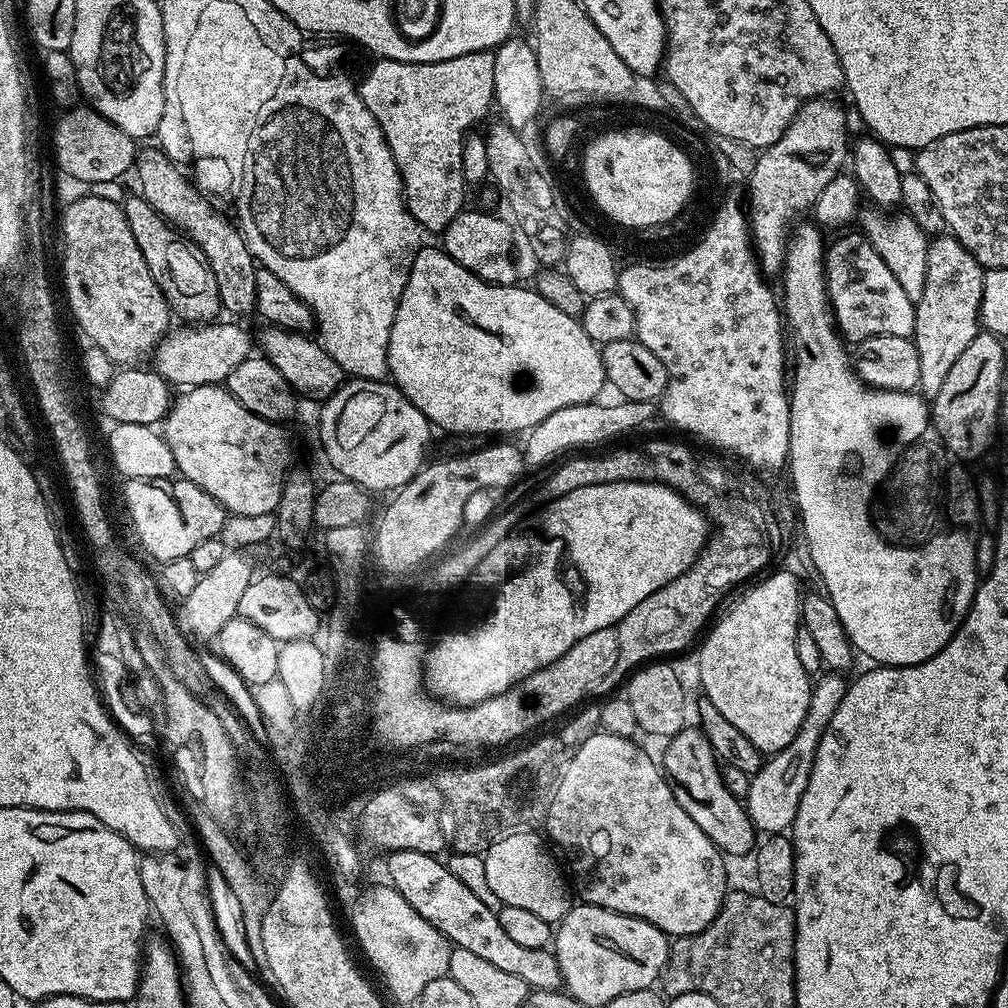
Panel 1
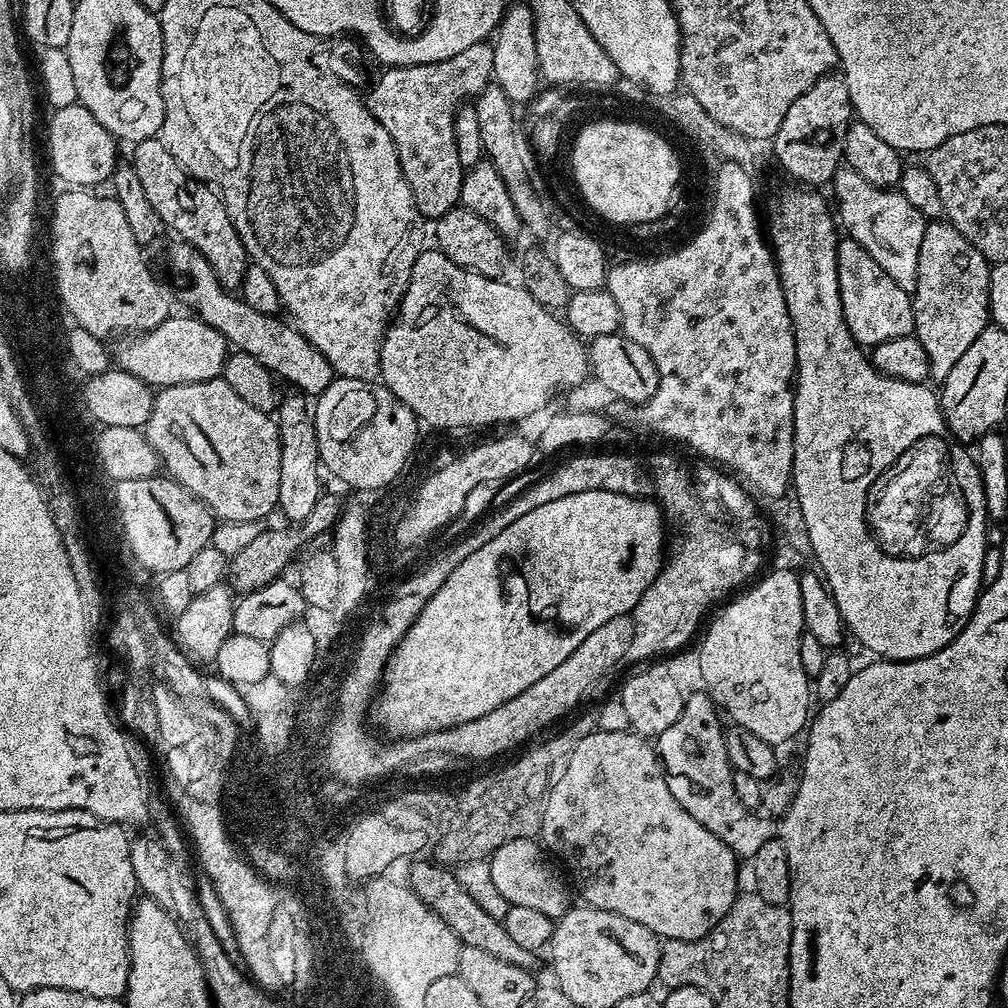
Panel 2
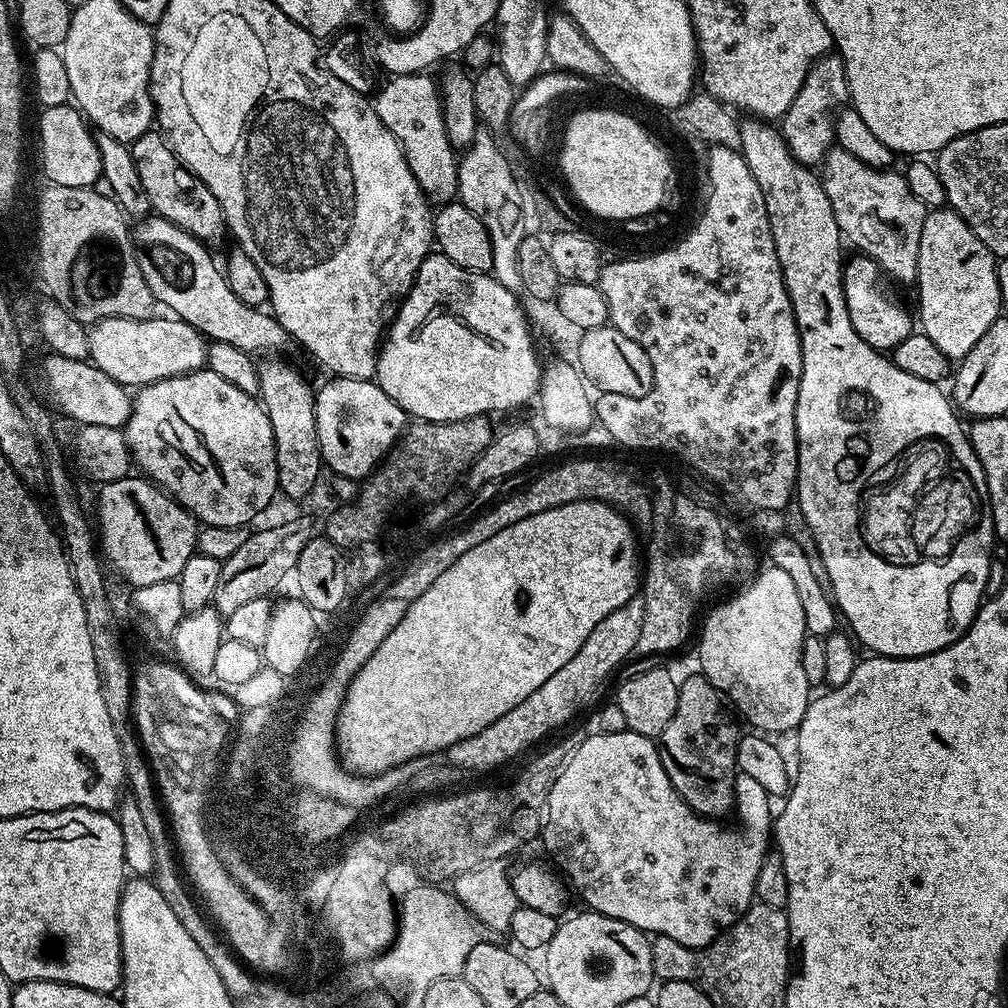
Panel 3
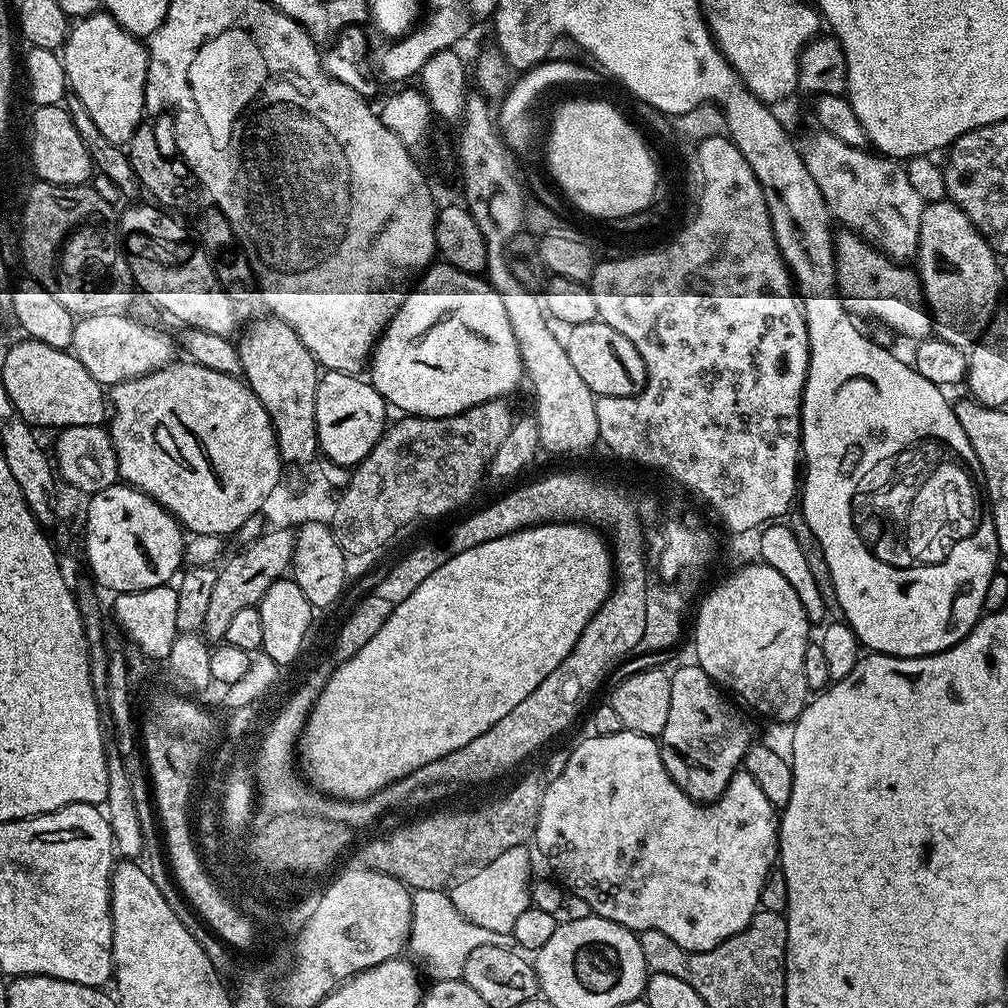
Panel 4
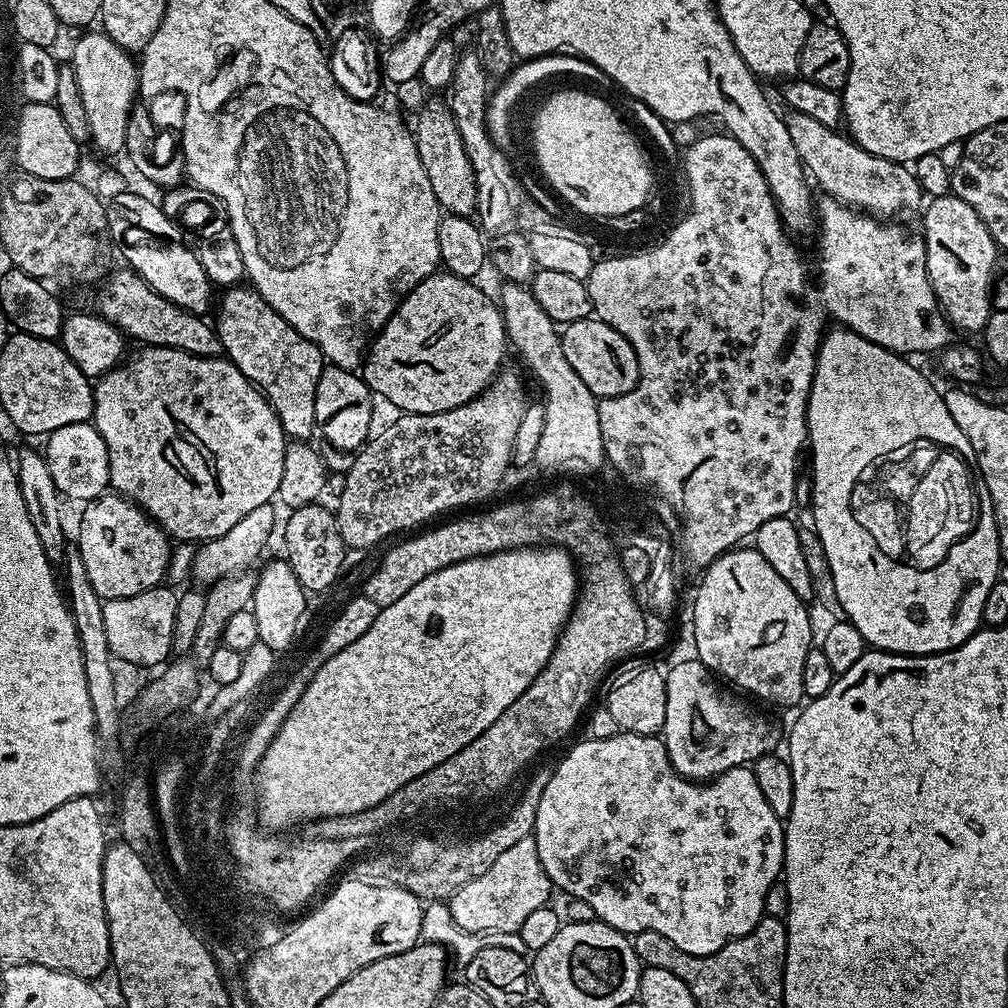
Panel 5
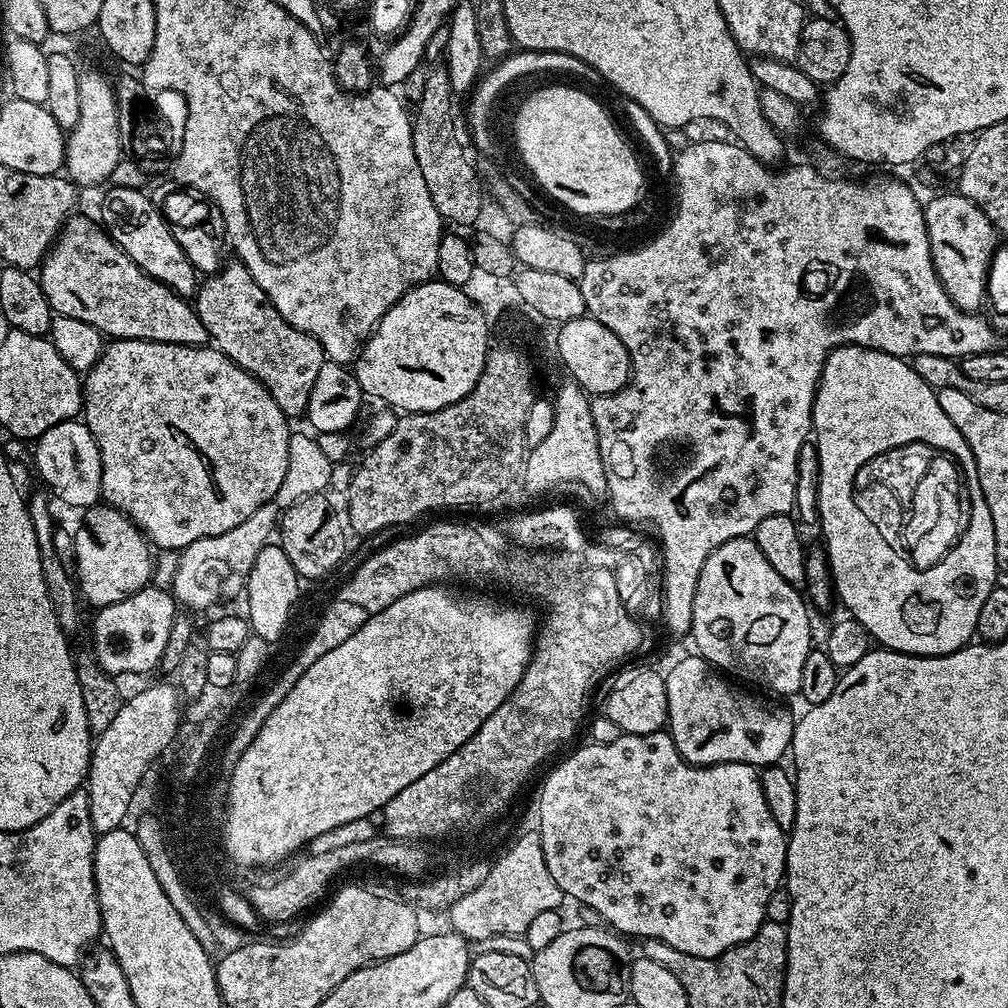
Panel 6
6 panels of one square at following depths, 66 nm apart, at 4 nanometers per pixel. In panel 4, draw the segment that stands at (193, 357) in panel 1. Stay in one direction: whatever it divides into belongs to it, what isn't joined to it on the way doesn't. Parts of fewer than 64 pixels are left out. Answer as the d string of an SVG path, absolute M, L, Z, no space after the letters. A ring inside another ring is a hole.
M99 312L76 320L70 351L78 358L78 362L82 362L82 366L86 366L90 378L102 385L111 386L173 363L178 344L173 337L171 340L170 337L131 320L124 312Z

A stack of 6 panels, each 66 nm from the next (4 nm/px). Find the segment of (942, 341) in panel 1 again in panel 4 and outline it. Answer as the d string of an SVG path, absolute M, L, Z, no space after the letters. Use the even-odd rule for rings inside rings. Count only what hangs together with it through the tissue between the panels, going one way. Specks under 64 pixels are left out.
M945 198L925 203L920 244L914 260L920 263L920 287L932 314L935 335L963 349L974 345L998 309L1000 268L996 265L997 253L985 242L984 235L970 222L968 215Z

